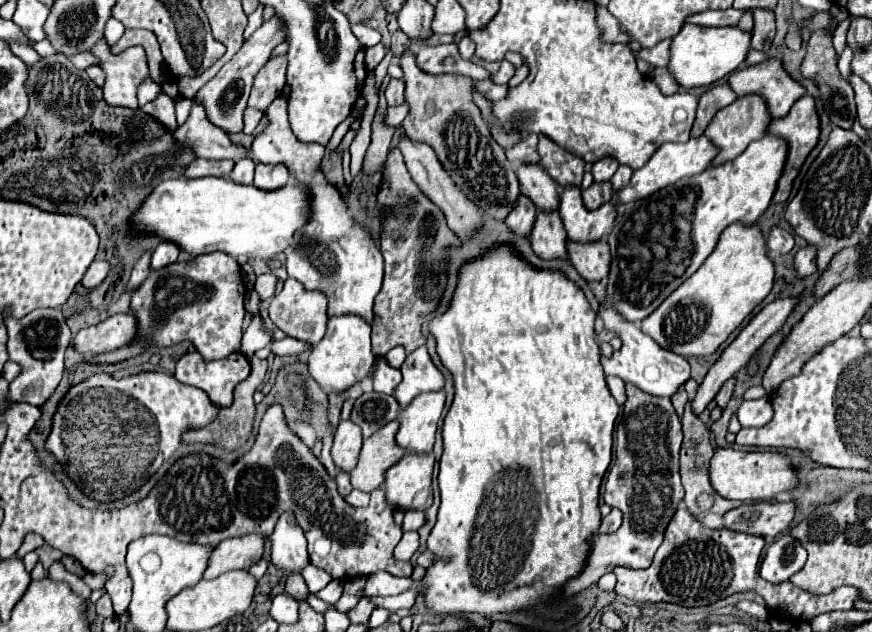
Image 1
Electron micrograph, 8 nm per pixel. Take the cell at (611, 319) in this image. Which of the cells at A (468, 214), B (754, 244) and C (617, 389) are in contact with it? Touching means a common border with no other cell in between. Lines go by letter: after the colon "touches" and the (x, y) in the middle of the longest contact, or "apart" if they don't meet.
A: apart
B: touches (659, 344)
C: touches (617, 377)

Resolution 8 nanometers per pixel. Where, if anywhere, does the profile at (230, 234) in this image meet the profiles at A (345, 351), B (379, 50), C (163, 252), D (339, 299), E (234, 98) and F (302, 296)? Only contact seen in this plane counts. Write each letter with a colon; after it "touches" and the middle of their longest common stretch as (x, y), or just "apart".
A: apart
B: apart
C: touches (172, 242)
D: touches (309, 214)
E: apart
F: apart

